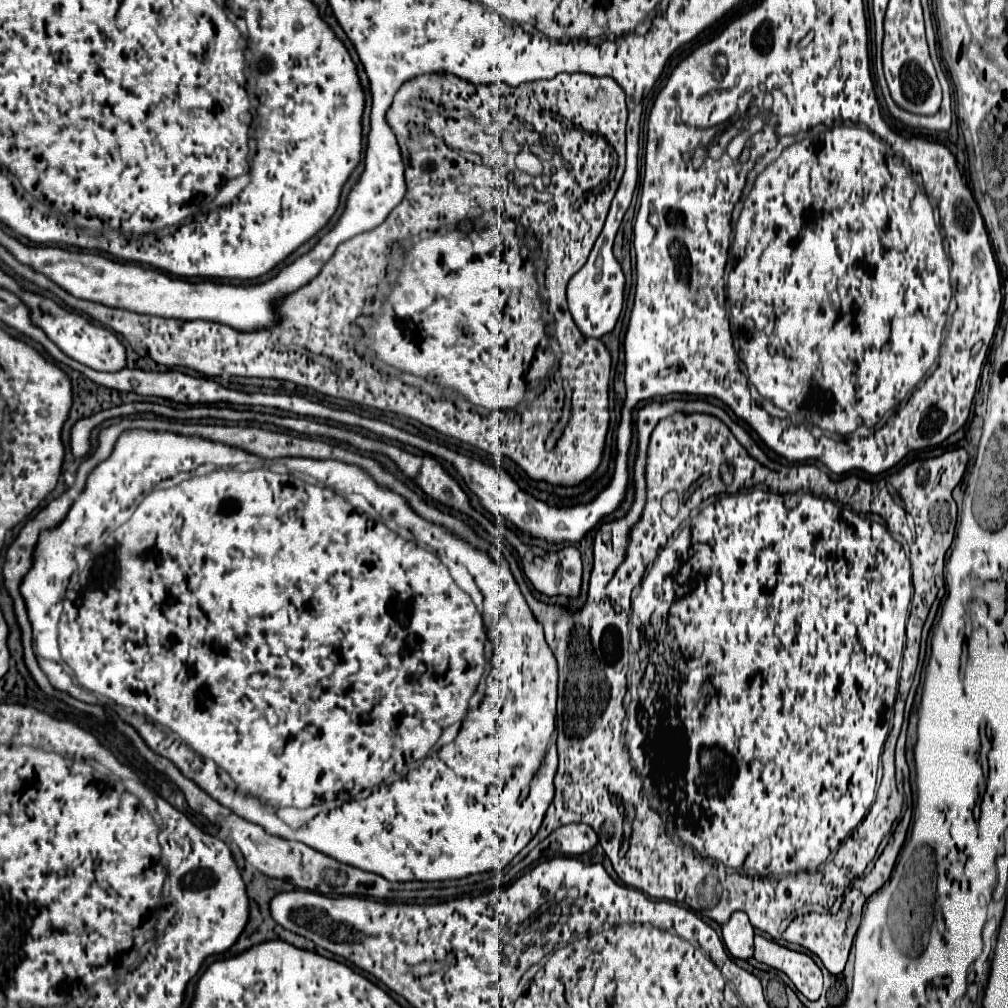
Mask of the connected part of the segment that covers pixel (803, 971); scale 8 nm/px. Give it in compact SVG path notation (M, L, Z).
M756 936L754 958L758 962L764 962L764 964L784 972L808 1000L820 998L820 994L822 994L822 970L808 954L794 952L786 946L780 946L778 942Z

